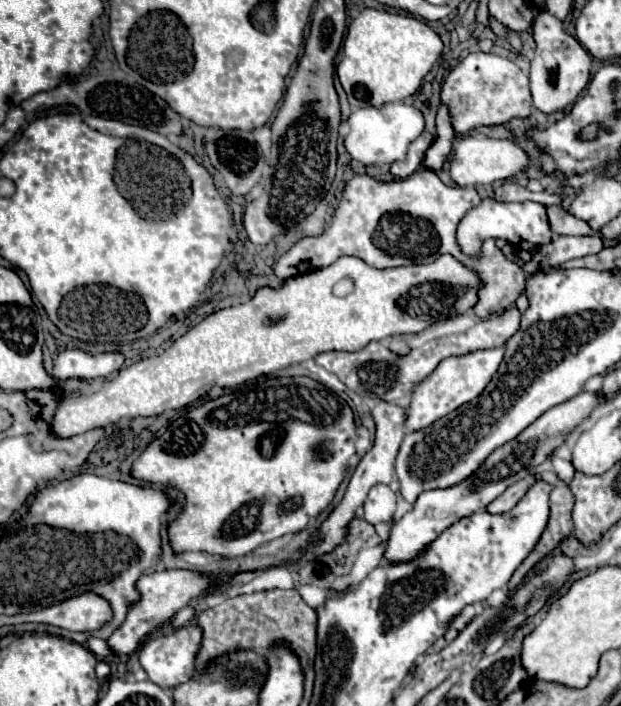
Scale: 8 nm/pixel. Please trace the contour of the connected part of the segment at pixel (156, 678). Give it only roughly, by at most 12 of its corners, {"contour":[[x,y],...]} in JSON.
{"contour":[[197,625],[151,637],[139,653],[161,689],[193,675]]}

